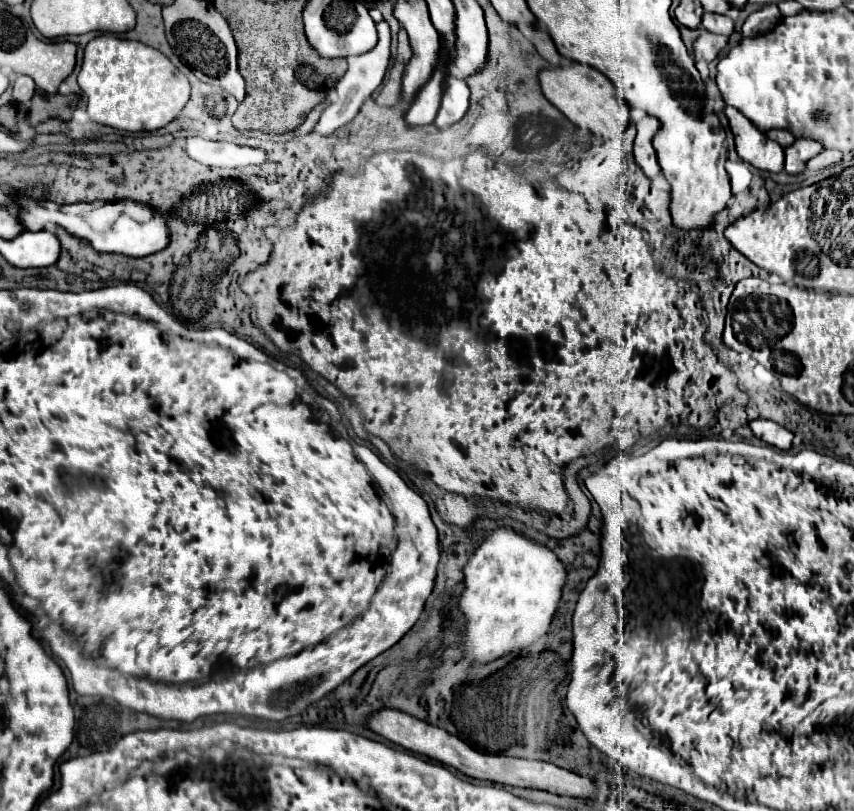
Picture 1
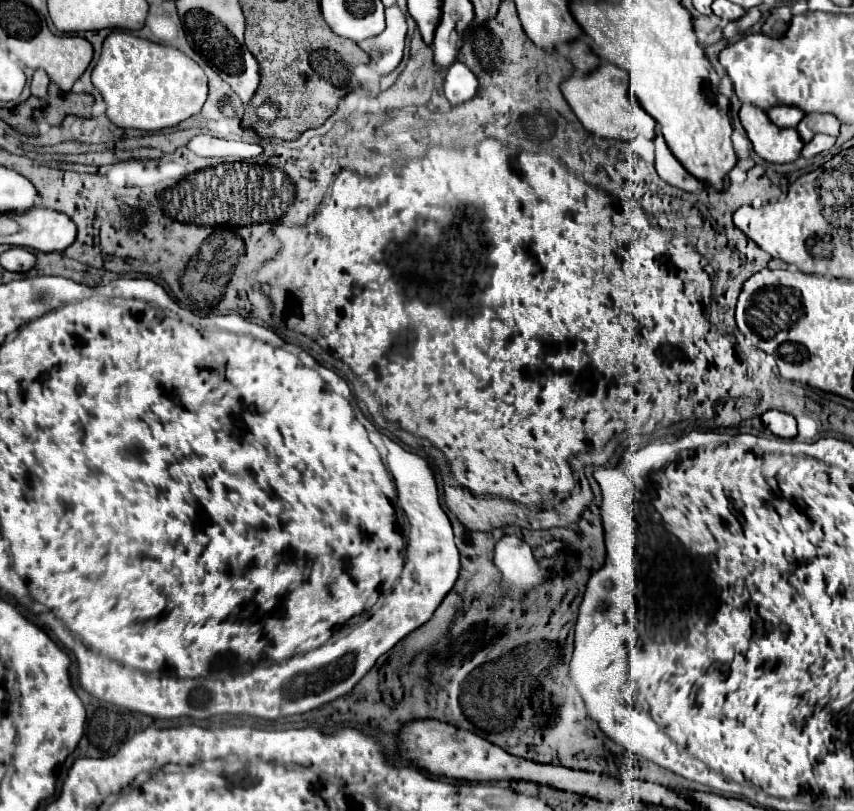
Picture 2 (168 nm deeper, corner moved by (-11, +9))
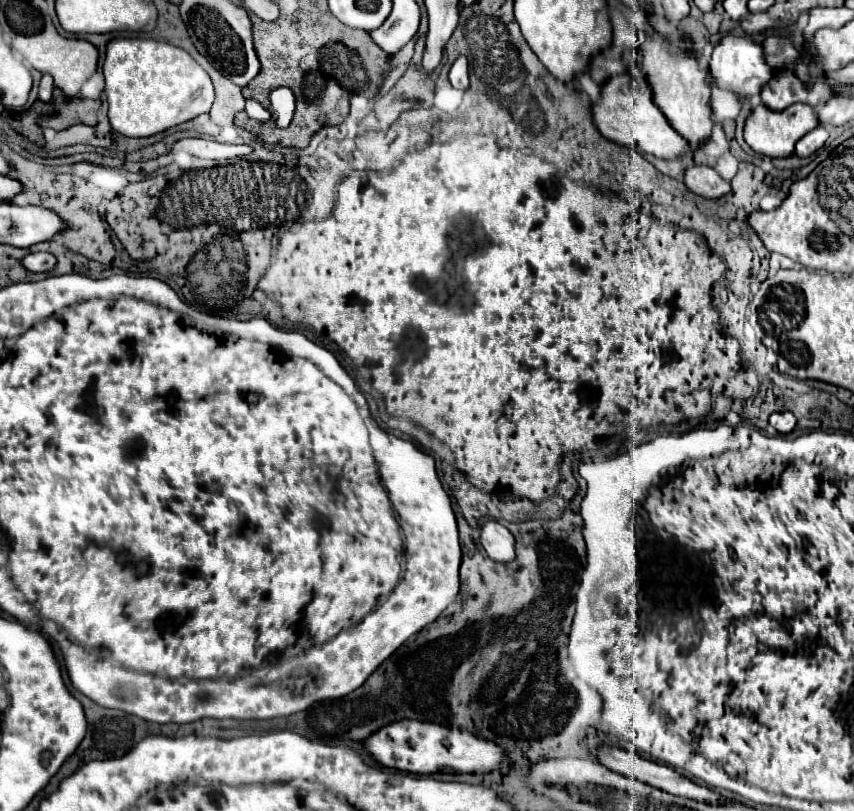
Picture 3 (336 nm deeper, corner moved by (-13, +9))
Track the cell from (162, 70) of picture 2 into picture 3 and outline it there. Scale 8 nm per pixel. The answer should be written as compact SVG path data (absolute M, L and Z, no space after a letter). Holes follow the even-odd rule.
M113 38L103 64L109 120L115 132L147 138L211 110L215 92L209 74L183 50L151 38Z

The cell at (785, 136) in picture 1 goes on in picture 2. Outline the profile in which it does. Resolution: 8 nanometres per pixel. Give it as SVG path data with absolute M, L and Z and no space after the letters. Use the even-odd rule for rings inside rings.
M775 106L767 114L773 120L773 124L777 124L781 128L795 128L801 122L801 118L805 116L801 110L793 108L793 106Z

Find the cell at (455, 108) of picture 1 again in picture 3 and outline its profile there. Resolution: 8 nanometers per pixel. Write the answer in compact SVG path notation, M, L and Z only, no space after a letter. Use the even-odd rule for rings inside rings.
M459 56L453 66L451 66L451 72L449 72L449 80L455 88L459 90L467 90L469 86L469 76L467 76L467 58L465 56Z

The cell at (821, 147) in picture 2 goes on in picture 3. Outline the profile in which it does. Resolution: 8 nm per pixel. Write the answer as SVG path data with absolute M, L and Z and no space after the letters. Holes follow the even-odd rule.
M815 128L813 132L809 132L807 136L803 136L799 142L797 142L797 146L795 146L795 154L799 156L799 158L809 158L815 150L819 150L823 144L825 144L825 140L827 140L827 130L825 128Z

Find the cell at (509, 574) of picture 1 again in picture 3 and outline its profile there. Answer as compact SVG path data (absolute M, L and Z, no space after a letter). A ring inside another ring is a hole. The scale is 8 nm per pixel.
M489 520L481 528L481 544L489 558L497 562L515 560L515 538L513 534L495 520Z

